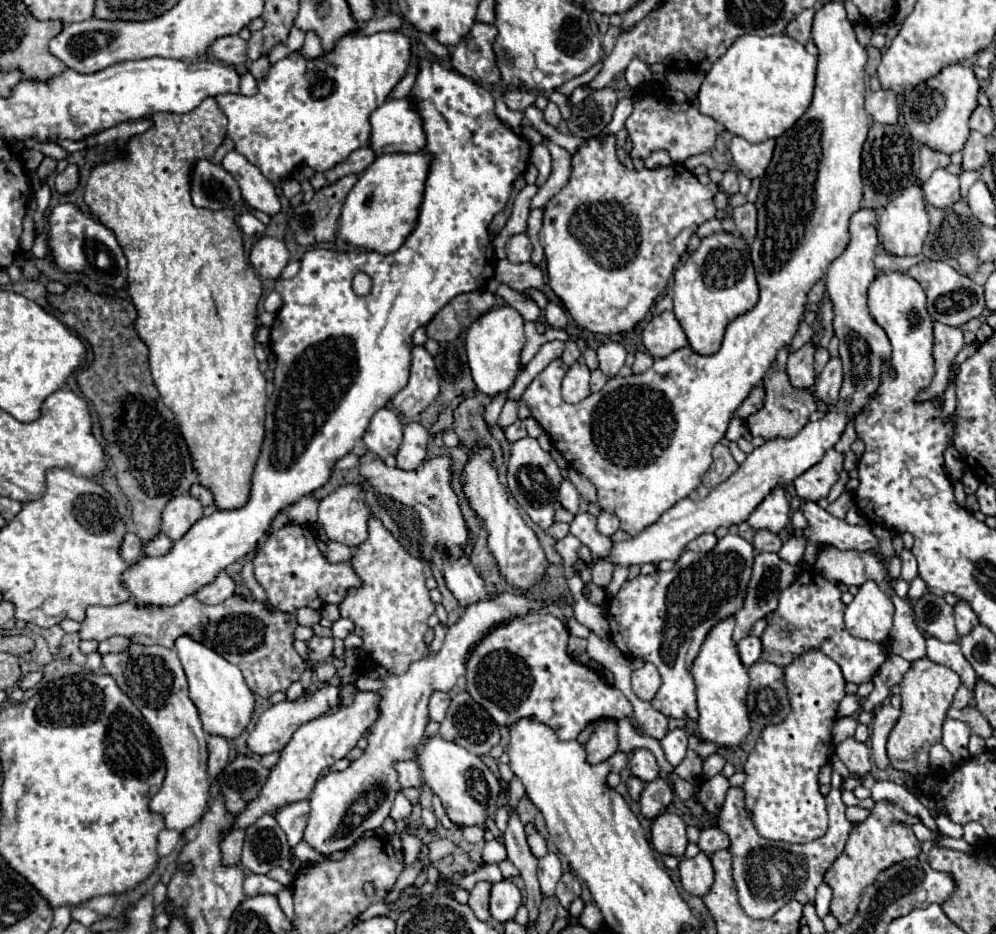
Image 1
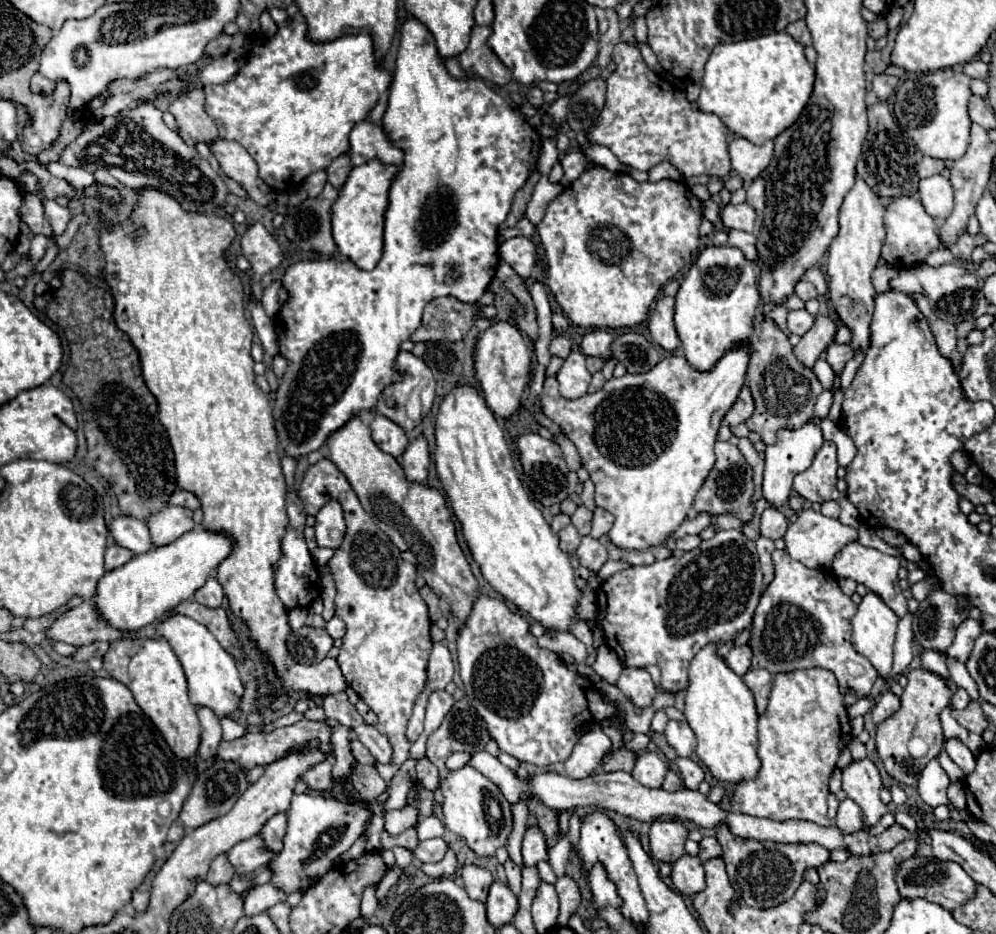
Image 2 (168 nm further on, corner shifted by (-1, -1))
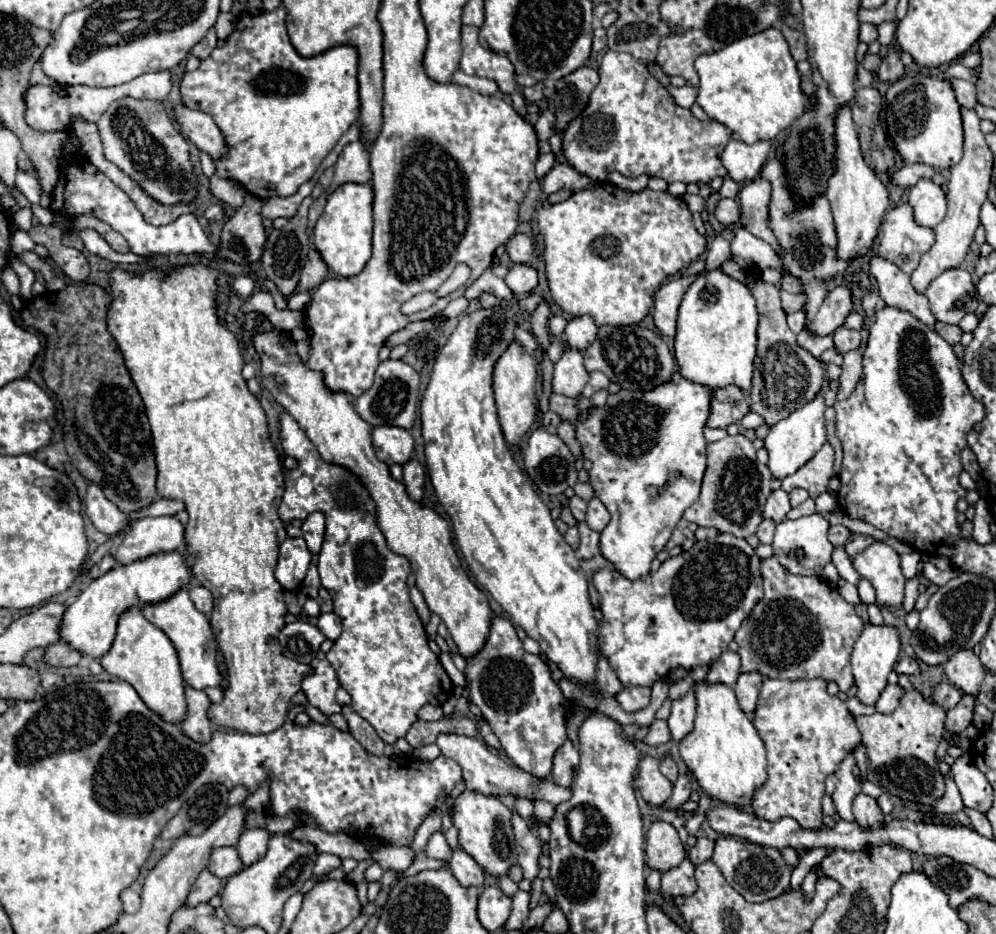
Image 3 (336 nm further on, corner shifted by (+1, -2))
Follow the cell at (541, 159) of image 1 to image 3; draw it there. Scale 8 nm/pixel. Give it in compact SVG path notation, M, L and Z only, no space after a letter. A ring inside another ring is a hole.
M562 162L554 164L552 170L542 178L542 190L544 190L546 196L554 194L554 192L558 192L562 188L568 188L568 190L576 192L576 190L588 188L592 184L594 182L588 176L578 174L570 164L562 164Z

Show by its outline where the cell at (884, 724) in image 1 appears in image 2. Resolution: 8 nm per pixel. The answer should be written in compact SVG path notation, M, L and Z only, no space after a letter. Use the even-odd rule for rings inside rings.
M890 689L884 691L884 693L880 693L874 709L870 711L874 725L878 725L878 723L882 723L884 719L888 719L890 715L894 715L894 713L898 711L898 707L900 707L900 697L896 697Z

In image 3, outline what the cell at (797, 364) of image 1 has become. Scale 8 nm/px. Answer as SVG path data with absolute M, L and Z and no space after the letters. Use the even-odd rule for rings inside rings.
M838 286L832 290L816 316L808 322L808 330L816 336L830 336L838 326L844 324L844 318L852 310L852 298L850 298L850 288L848 286Z

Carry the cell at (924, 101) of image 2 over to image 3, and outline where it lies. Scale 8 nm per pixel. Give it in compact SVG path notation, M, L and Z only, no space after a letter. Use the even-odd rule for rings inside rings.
M934 76L900 78L886 92L884 120L904 162L924 162L932 164L936 170L952 168L960 162L964 142L962 114L954 88L948 80Z

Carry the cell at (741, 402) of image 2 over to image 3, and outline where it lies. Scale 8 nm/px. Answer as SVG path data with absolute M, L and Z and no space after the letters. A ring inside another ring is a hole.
M738 386L718 388L712 396L712 412L708 418L710 428L728 428L730 424L742 420L750 412L744 392Z

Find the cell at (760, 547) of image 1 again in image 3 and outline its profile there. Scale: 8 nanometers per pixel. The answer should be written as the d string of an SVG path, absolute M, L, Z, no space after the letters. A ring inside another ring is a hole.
M776 490L770 494L770 498L766 500L766 506L762 510L762 518L764 520L772 520L774 524L780 524L786 520L786 514L790 512L790 502L788 502L788 494L784 490Z

